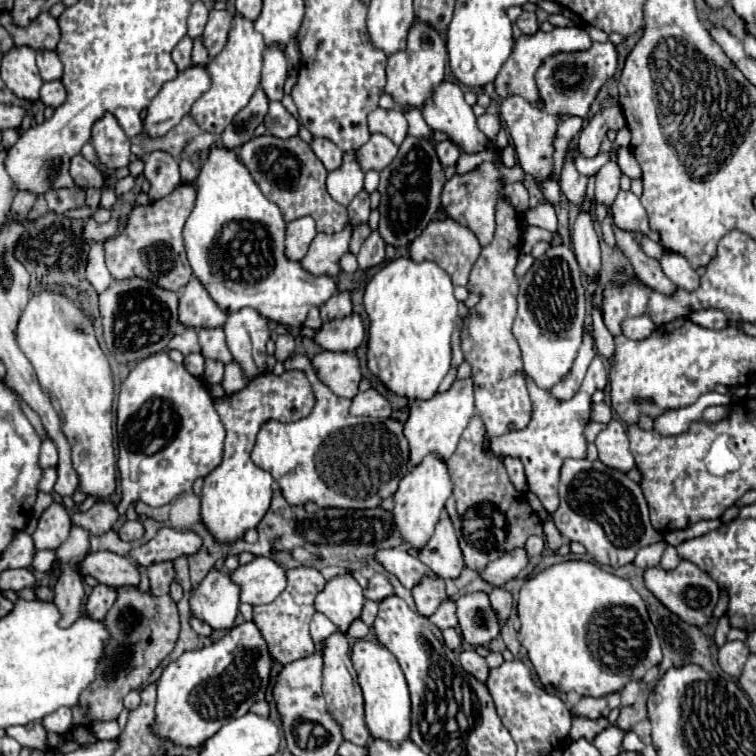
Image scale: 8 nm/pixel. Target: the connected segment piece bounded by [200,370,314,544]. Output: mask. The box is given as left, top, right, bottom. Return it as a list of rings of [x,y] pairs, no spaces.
[[[290,370],[280,376],[266,372],[256,376],[244,390],[224,396],[216,400],[216,412],[226,428],[224,440],[224,458],[220,466],[216,466],[206,478],[202,488],[202,522],[208,532],[220,544],[234,544],[240,540],[248,530],[256,528],[264,518],[270,498],[272,498],[272,476],[258,468],[250,460],[250,452],[256,442],[256,434],[260,426],[268,420],[276,422],[296,422],[312,412],[314,396],[308,378],[298,372]]]

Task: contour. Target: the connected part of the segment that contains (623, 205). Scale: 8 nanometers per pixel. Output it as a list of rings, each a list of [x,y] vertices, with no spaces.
[[[630,190],[618,192],[618,196],[612,204],[612,212],[614,212],[616,226],[620,226],[622,230],[641,232],[655,242],[659,241],[658,233],[650,230],[648,216],[640,204],[640,198],[636,198]]]

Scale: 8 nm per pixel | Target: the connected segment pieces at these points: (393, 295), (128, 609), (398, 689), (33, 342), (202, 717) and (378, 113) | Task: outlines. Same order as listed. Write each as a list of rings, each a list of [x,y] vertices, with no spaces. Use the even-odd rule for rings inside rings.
[[[398,258],[386,264],[366,286],[364,306],[368,314],[368,370],[394,394],[404,396],[408,400],[430,400],[442,378],[450,370],[450,338],[454,330],[454,320],[458,316],[458,300],[454,298],[454,286],[450,276],[434,262],[414,262],[410,258]],[[386,356],[388,368],[380,370],[378,360]]]
[[[160,562],[148,566],[150,592],[140,592],[138,586],[120,586],[116,588],[116,600],[104,618],[108,628],[108,648],[104,650],[104,660],[96,668],[96,680],[80,694],[78,706],[84,706],[90,722],[116,720],[122,712],[122,700],[130,690],[142,688],[152,670],[172,652],[180,622],[176,602],[170,598],[168,590],[174,580],[172,562]]]
[[[358,640],[351,650],[351,661],[358,672],[358,684],[364,694],[364,718],[366,728],[370,730],[372,738],[386,740],[390,744],[402,744],[410,738],[410,694],[404,672],[398,660],[380,644]]]
[[[42,292],[30,298],[18,322],[16,340],[60,416],[62,432],[72,446],[72,466],[78,474],[80,490],[86,496],[94,496],[98,502],[108,500],[116,490],[112,429],[114,384],[92,324],[82,318],[82,312],[66,296]]]
[[[254,622],[234,626],[212,646],[184,652],[178,660],[170,662],[160,676],[152,732],[184,748],[204,744],[230,718],[244,716],[254,702],[264,698],[270,684],[270,664],[272,658],[266,642]]]
[[[376,108],[374,112],[368,114],[368,128],[372,134],[378,132],[388,136],[396,146],[400,146],[408,134],[408,122],[400,108],[394,108],[394,110]]]

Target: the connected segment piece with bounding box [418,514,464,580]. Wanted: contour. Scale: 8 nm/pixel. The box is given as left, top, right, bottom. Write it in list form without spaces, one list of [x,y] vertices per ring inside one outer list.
[[[442,514],[440,522],[436,524],[436,532],[430,538],[430,542],[424,546],[424,550],[418,554],[418,558],[438,576],[442,578],[458,578],[464,560],[458,546],[458,536],[452,526],[452,520],[448,514]]]

